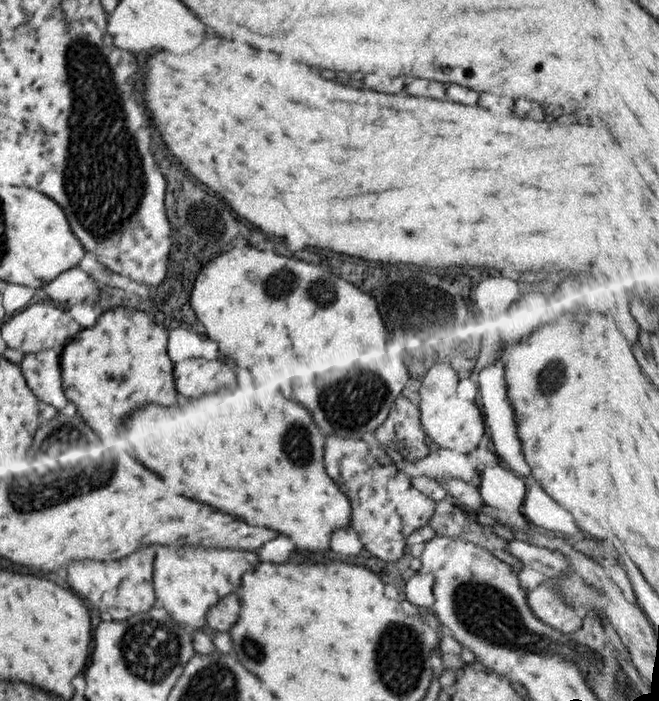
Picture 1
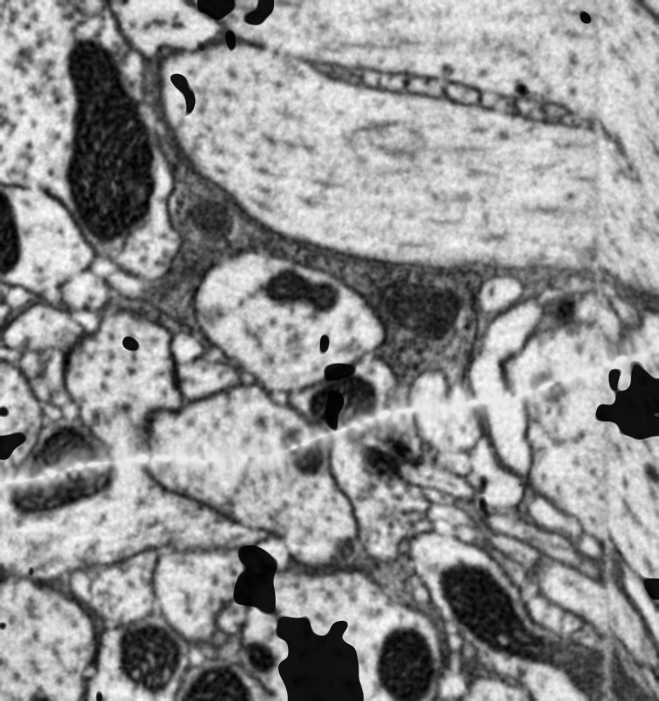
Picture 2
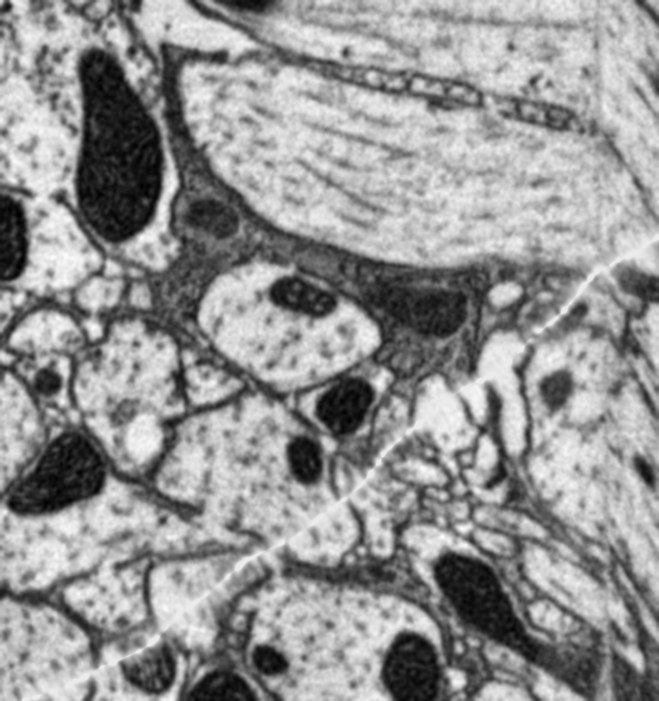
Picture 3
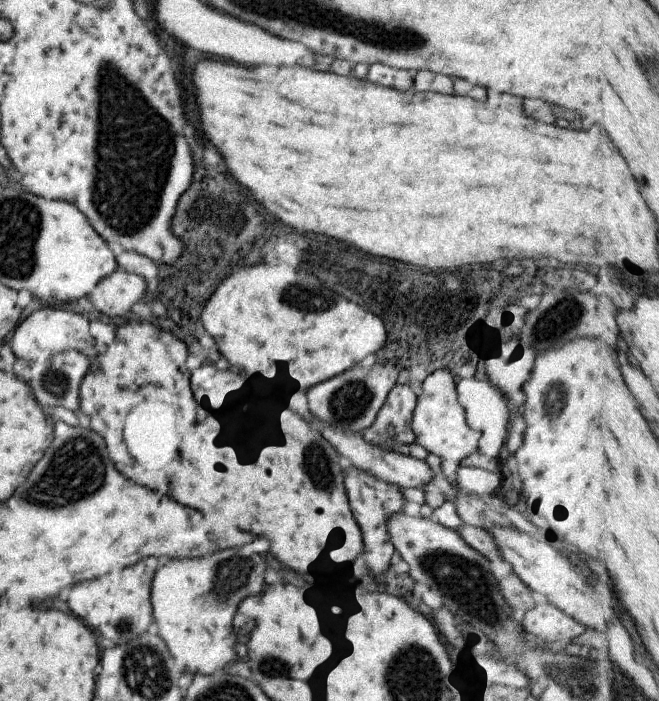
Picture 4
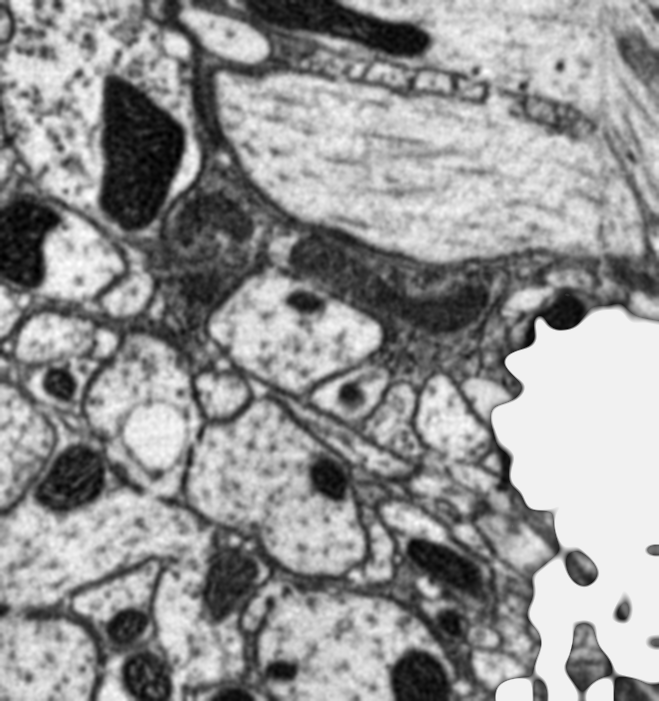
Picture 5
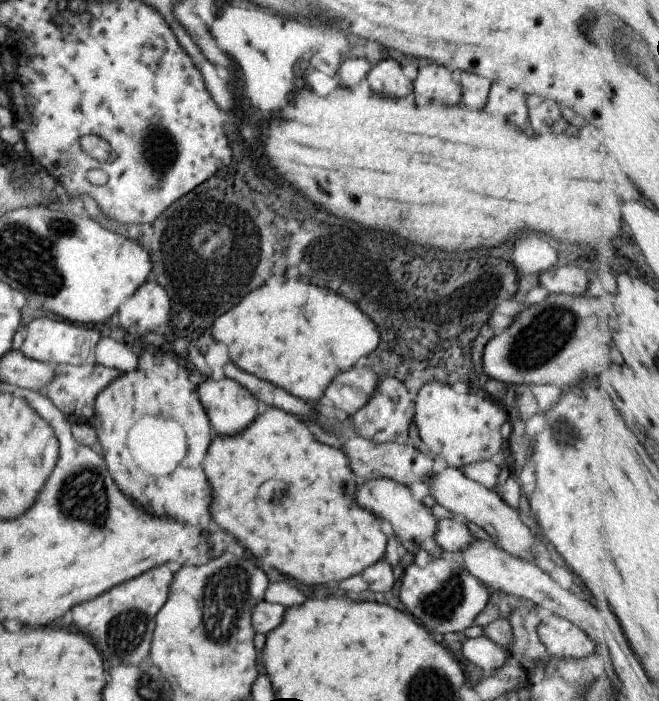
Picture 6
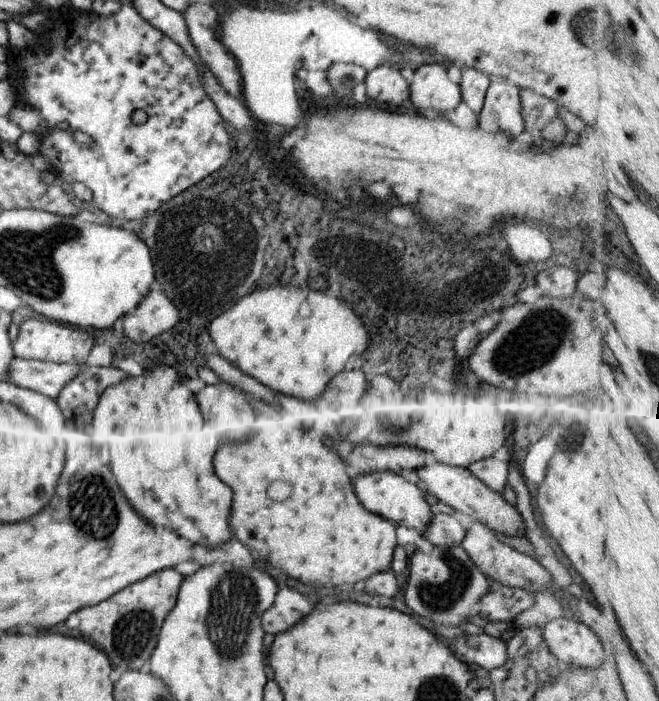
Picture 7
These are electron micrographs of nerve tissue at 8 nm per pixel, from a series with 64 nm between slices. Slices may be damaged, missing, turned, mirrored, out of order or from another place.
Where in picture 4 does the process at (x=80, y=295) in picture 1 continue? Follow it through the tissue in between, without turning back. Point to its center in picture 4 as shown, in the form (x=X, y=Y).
(x=114, y=296)

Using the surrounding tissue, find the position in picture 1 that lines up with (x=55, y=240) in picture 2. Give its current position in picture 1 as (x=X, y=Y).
(x=54, y=240)

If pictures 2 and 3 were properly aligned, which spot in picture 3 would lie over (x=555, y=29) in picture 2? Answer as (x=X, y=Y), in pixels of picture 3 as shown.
(x=556, y=31)

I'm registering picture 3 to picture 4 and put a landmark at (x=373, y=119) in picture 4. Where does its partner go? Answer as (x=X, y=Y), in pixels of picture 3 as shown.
(x=369, y=122)

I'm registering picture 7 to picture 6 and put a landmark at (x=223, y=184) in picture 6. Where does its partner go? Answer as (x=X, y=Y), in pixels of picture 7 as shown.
(x=218, y=184)

